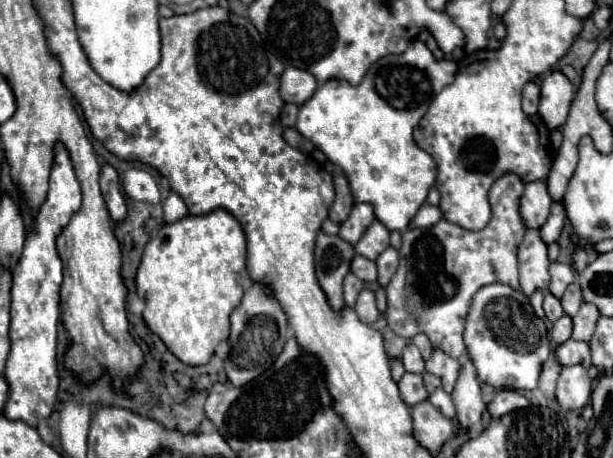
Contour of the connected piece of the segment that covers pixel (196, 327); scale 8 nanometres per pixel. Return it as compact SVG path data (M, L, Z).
M218 208L206 216L186 216L178 222L160 228L156 238L152 238L142 254L142 262L136 274L138 296L144 300L144 322L160 336L166 348L188 366L206 364L218 342L226 340L230 334L230 314L240 306L244 296L244 284L248 284L246 270L246 238L238 220Z

